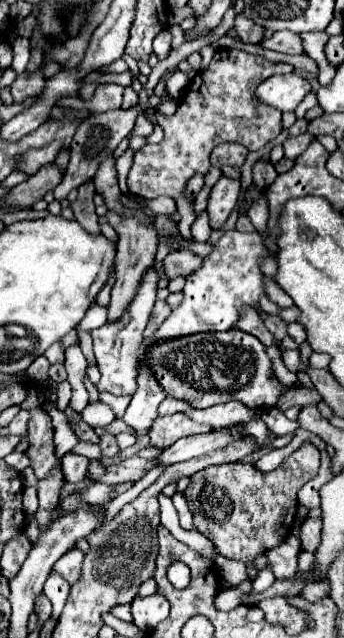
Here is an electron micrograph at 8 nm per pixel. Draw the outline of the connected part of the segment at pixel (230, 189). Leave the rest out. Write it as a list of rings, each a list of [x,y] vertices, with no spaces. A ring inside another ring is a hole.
[[[220,177],[220,181],[212,187],[210,199],[208,199],[208,217],[212,229],[222,229],[230,213],[234,211],[240,195],[240,181]]]

